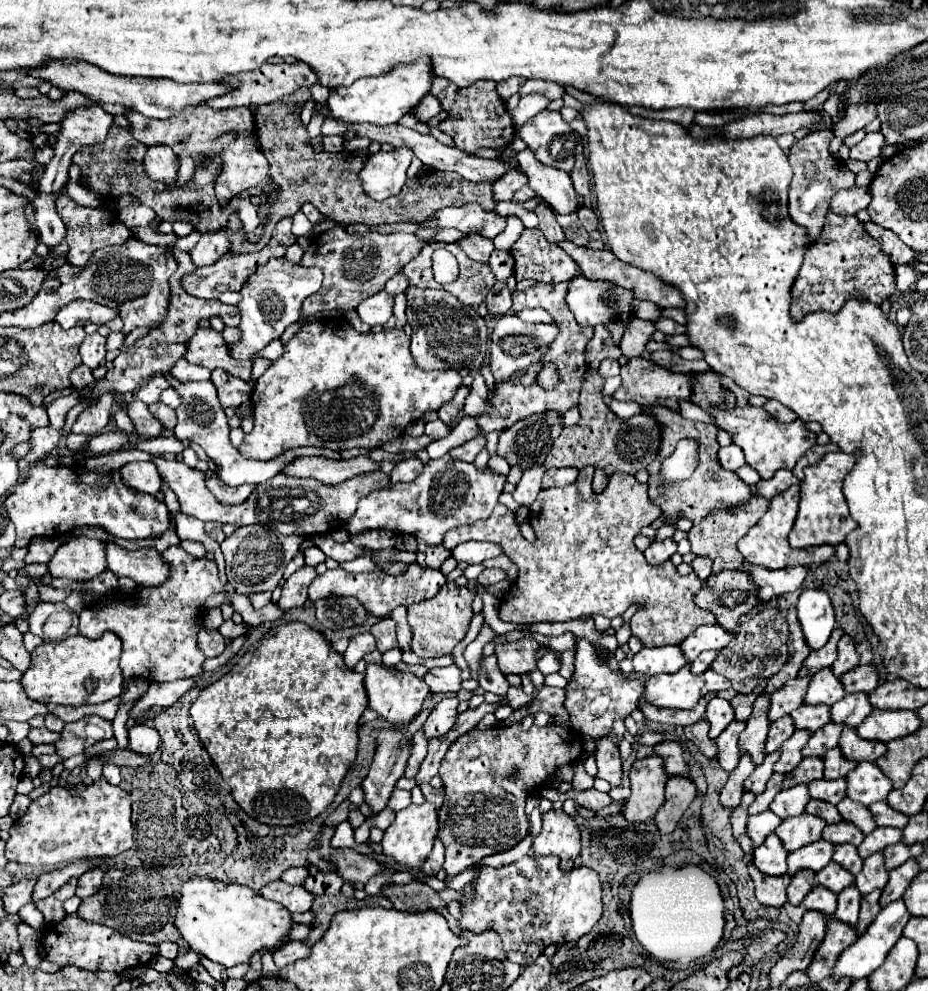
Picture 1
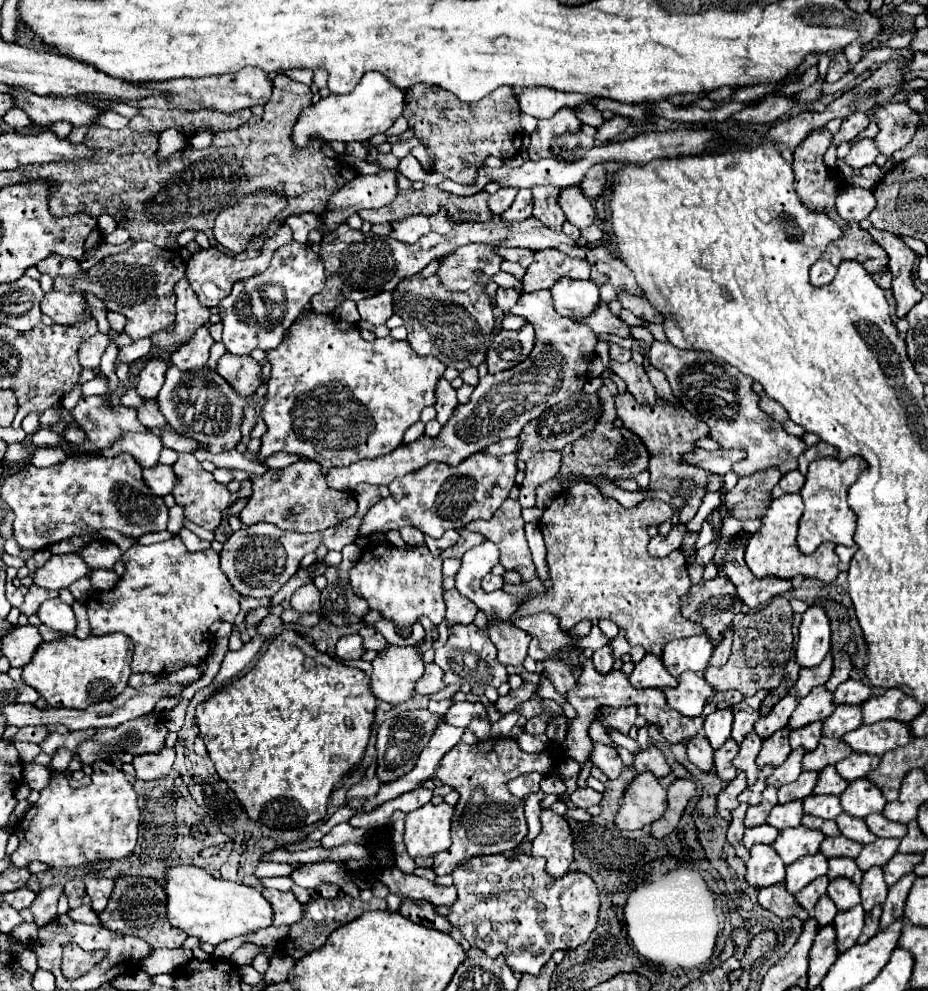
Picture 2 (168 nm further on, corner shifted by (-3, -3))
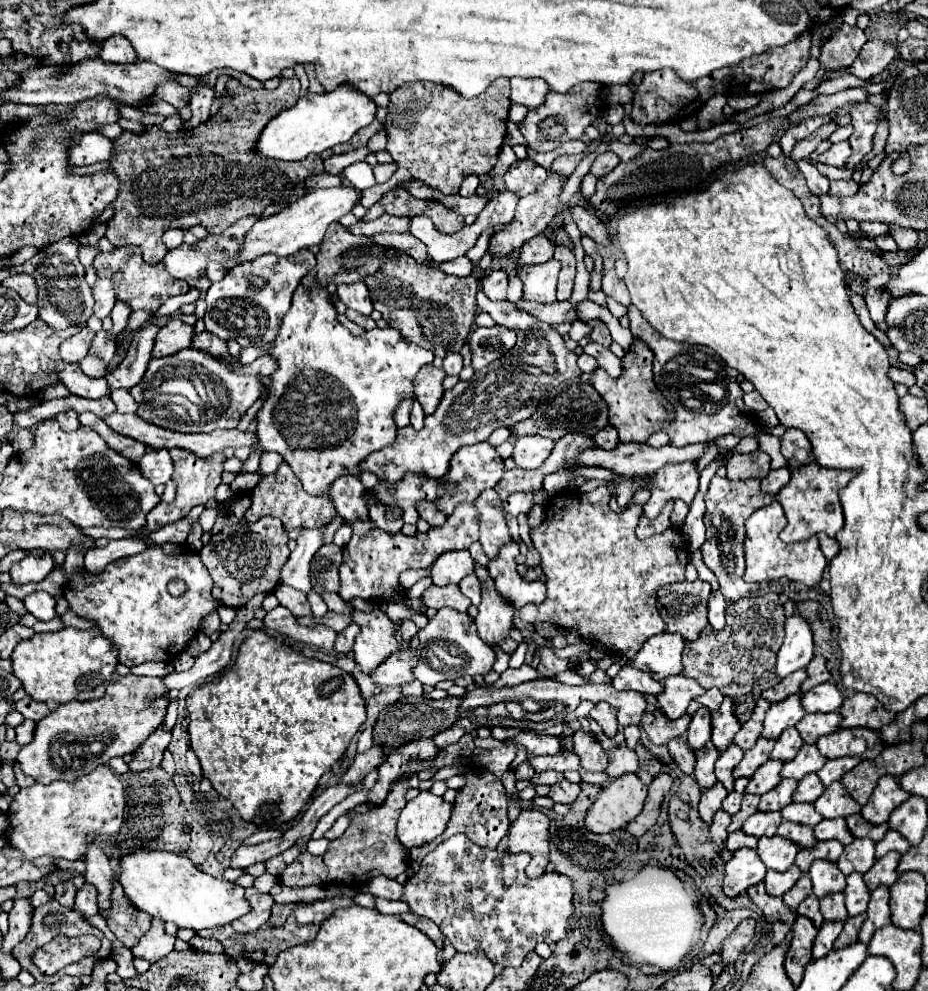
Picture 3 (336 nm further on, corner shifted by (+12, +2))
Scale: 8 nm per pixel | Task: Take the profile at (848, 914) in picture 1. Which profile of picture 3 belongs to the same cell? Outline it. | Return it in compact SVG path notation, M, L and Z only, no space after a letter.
M824 923L822 925L822 929L818 931L818 935L814 939L812 959L820 959L820 957L824 957L832 949L832 945L834 945L836 937L840 935L842 927L844 927L844 923Z

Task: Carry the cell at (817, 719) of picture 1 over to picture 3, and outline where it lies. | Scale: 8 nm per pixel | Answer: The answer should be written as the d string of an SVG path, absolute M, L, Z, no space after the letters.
M790 727L790 729L784 731L784 735L780 735L780 739L776 741L776 745L774 745L772 753L770 753L770 759L778 759L778 761L786 763L786 761L790 761L790 759L796 757L796 753L798 753L800 747L802 747L800 733L798 733L794 727Z

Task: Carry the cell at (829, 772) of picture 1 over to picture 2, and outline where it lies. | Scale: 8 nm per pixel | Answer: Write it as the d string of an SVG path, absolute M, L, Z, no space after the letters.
M827 766L819 772L819 782L813 788L813 792L815 794L835 794L835 796L839 796L847 788L847 784L849 782L843 780L833 766Z

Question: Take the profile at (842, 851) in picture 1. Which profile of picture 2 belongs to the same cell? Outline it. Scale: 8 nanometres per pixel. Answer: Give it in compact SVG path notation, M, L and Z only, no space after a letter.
M839 856L839 858L831 858L829 860L829 872L827 872L829 878L837 878L837 876L845 876L849 880L853 880L855 884L861 884L861 878L863 878L863 872L859 870L857 862L853 858L845 858L845 856Z

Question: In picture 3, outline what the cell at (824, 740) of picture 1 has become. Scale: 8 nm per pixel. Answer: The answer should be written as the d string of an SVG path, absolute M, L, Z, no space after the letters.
M802 745L796 759L784 763L780 777L790 777L790 779L800 781L804 775L820 771L824 767L824 763L826 763L826 759L820 755L820 751L816 751L816 745Z

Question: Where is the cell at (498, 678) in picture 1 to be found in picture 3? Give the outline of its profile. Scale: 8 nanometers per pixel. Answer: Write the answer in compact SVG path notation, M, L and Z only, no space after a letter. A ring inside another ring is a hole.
M440 609L434 617L428 619L428 625L418 631L418 667L414 669L414 677L424 685L436 685L444 679L458 679L458 675L486 675L494 665L494 651L486 647L486 643L478 637L476 625L472 623L468 613L458 613L452 609ZM444 653L450 655L450 665L444 667Z

